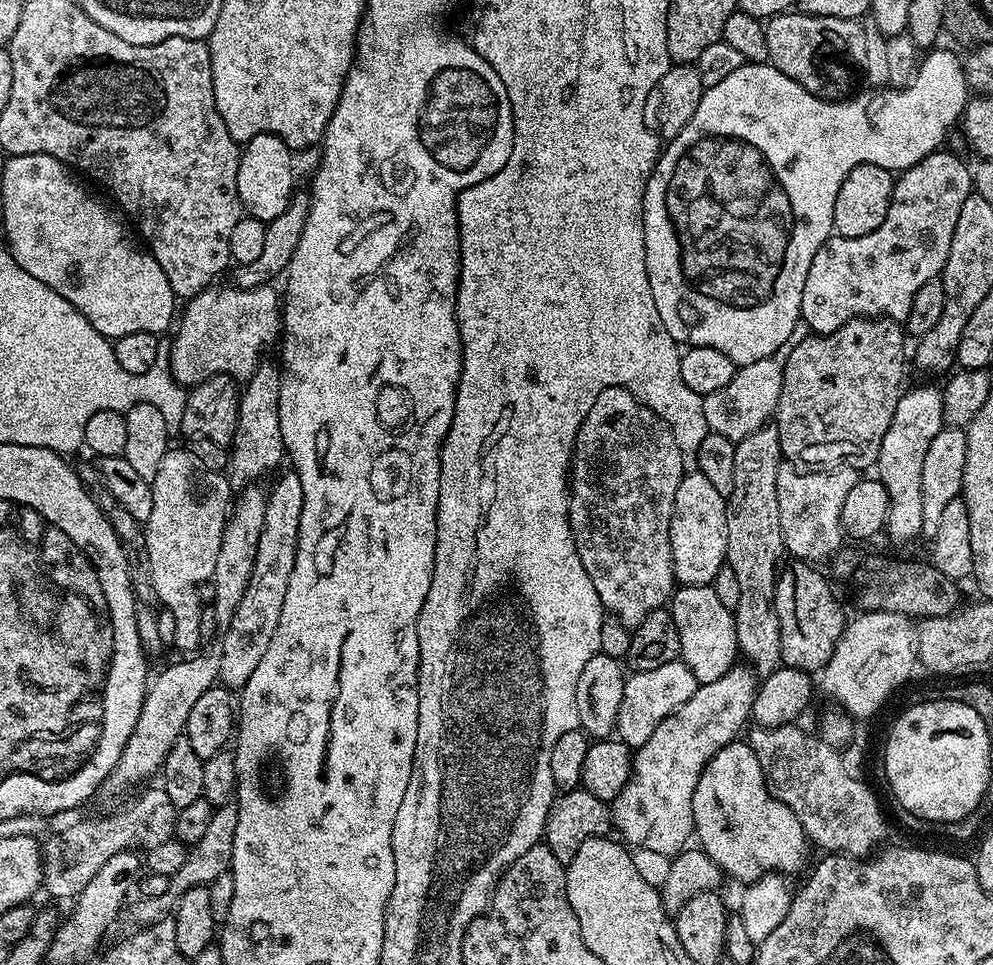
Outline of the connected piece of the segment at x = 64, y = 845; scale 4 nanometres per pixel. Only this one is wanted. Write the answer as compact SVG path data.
M163 787L148 788L137 800L132 800L121 812L106 816L102 820L80 820L61 832L56 832L42 844L42 863L44 866L43 891L64 900L75 898L80 891L114 858L114 854L129 850L162 846L162 842L173 839L176 835L177 809L170 802Z

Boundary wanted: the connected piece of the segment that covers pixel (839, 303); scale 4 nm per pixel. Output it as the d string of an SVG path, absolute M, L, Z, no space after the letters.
M944 151L931 152L926 158L922 158L914 166L903 169L895 177L890 206L886 210L886 218L882 218L882 226L878 226L878 230L874 230L870 234L862 234L858 238L845 238L845 236L833 234L818 250L818 254L814 254L814 262L810 262L810 274L806 274L806 286L802 286L802 306L800 307L801 321L805 325L808 323L812 327L809 329L813 333L825 336L838 330L846 321L857 318L887 318L902 322L910 314L910 302L914 302L914 294L918 294L918 290L922 286L926 286L926 282L937 279L943 273L946 258L950 254L950 242L954 238L954 226L958 226L958 214L962 214L962 202L966 202L966 198L973 195L974 192L973 169L967 168L954 153Z

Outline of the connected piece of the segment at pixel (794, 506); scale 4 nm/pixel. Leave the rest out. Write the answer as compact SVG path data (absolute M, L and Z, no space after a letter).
M781 463L778 470L778 510L782 514L782 538L789 557L812 562L815 556L831 558L841 551L842 502L846 502L846 494L854 490L861 478L857 469L847 466L801 470L795 463Z

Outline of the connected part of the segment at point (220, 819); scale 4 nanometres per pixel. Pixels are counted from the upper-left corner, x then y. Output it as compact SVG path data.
M229 802L219 805L213 811L210 818L210 826L206 826L206 831L202 838L188 848L186 862L182 862L182 870L178 874L170 877L166 894L161 896L149 896L133 910L132 916L137 920L137 925L147 926L157 920L167 917L176 907L176 903L194 886L207 886L214 882L222 874L230 871L232 866L232 855L234 854L234 830L238 827L238 810L235 803Z

